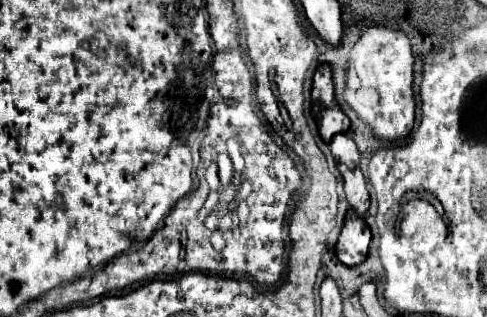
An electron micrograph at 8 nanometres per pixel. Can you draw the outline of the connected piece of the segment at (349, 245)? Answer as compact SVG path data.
M350 208L344 226L340 232L340 238L336 242L336 256L346 266L356 266L366 260L368 244L370 244L370 228L368 224Z

